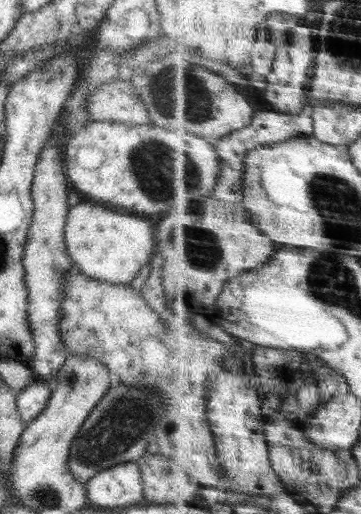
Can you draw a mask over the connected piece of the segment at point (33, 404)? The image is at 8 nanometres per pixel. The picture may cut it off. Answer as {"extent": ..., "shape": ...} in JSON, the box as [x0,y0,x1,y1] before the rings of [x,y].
{"extent":[16,378,50,424],"shape":[[[37,378],[16,394],[16,405],[25,424],[45,408],[50,394],[49,385],[41,378]]]}

